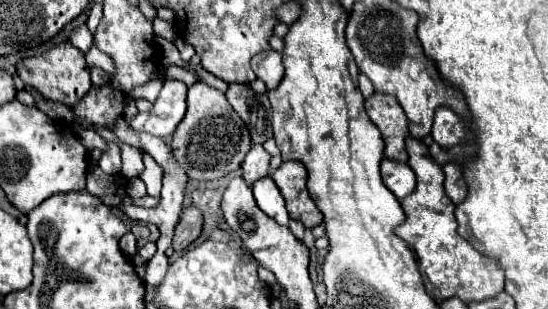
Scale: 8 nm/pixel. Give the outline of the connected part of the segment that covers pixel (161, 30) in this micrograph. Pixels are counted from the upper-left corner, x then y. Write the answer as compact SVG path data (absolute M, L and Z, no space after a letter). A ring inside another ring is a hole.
M158 16L153 21L153 29L156 36L160 36L171 42L174 42L178 36L176 25L174 23L168 23Z

